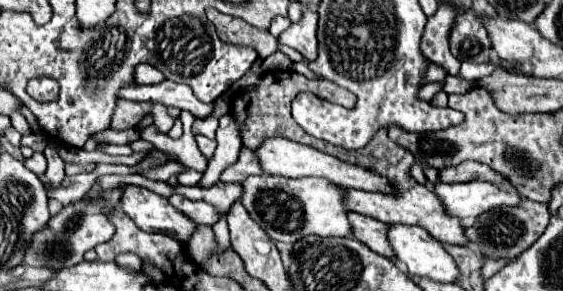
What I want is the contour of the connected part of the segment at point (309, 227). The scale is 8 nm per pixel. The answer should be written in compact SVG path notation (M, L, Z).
M247 176L241 184L243 196L241 204L249 216L271 236L271 240L297 242L303 236L351 236L351 226L347 220L347 208L341 202L339 186L329 184L329 180L319 178L285 178L285 176Z

